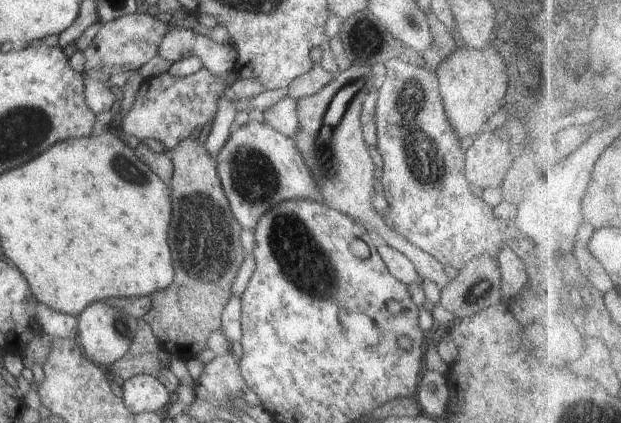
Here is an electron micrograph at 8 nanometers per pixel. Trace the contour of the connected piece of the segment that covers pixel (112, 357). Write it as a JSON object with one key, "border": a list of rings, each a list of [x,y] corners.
{"border":[[[98,301],[88,305],[78,316],[78,343],[83,348],[85,356],[94,364],[106,370],[120,360],[126,353],[130,353],[131,344],[137,333],[138,319],[130,316],[121,308],[116,308]]]}

